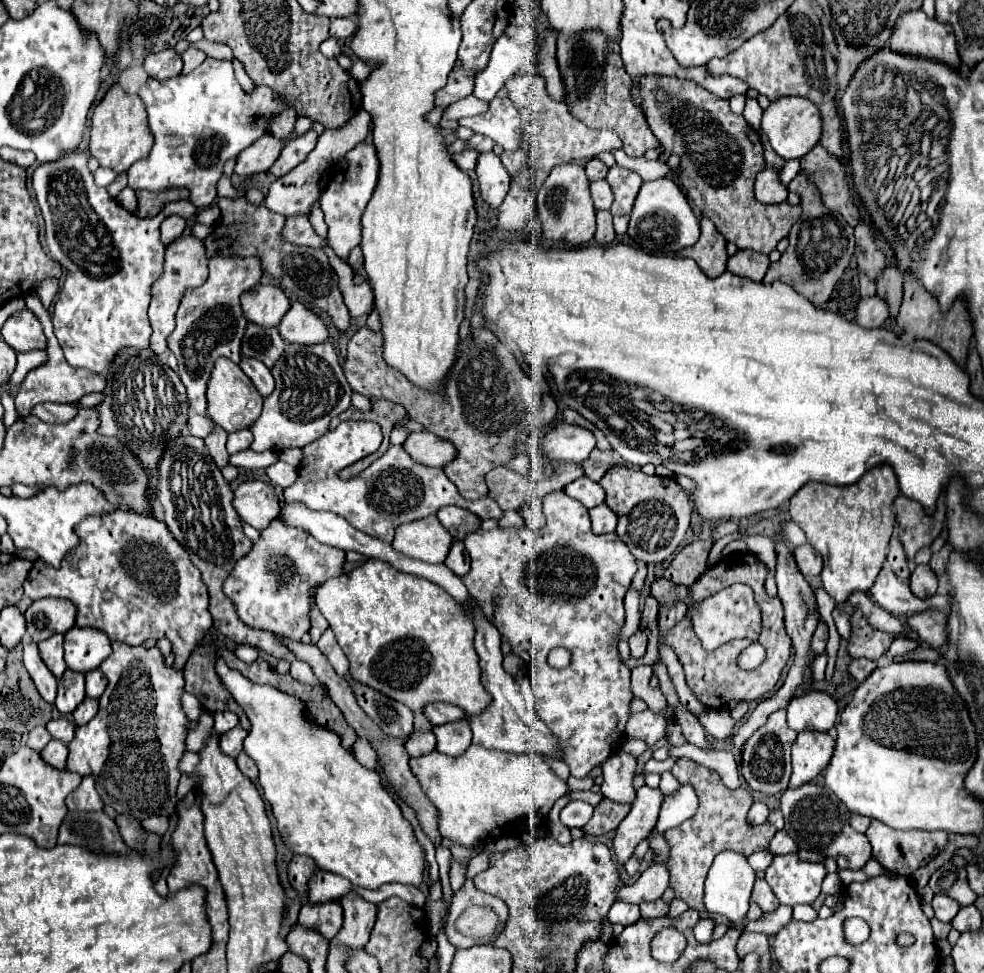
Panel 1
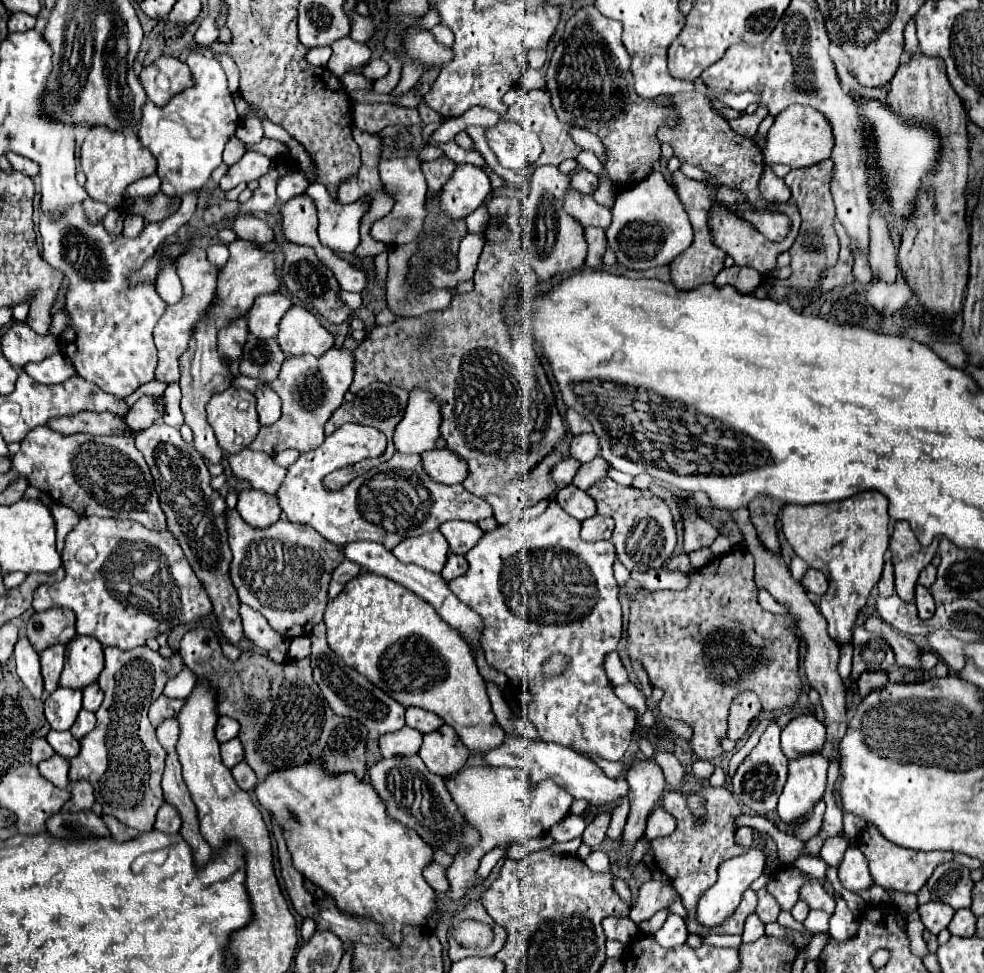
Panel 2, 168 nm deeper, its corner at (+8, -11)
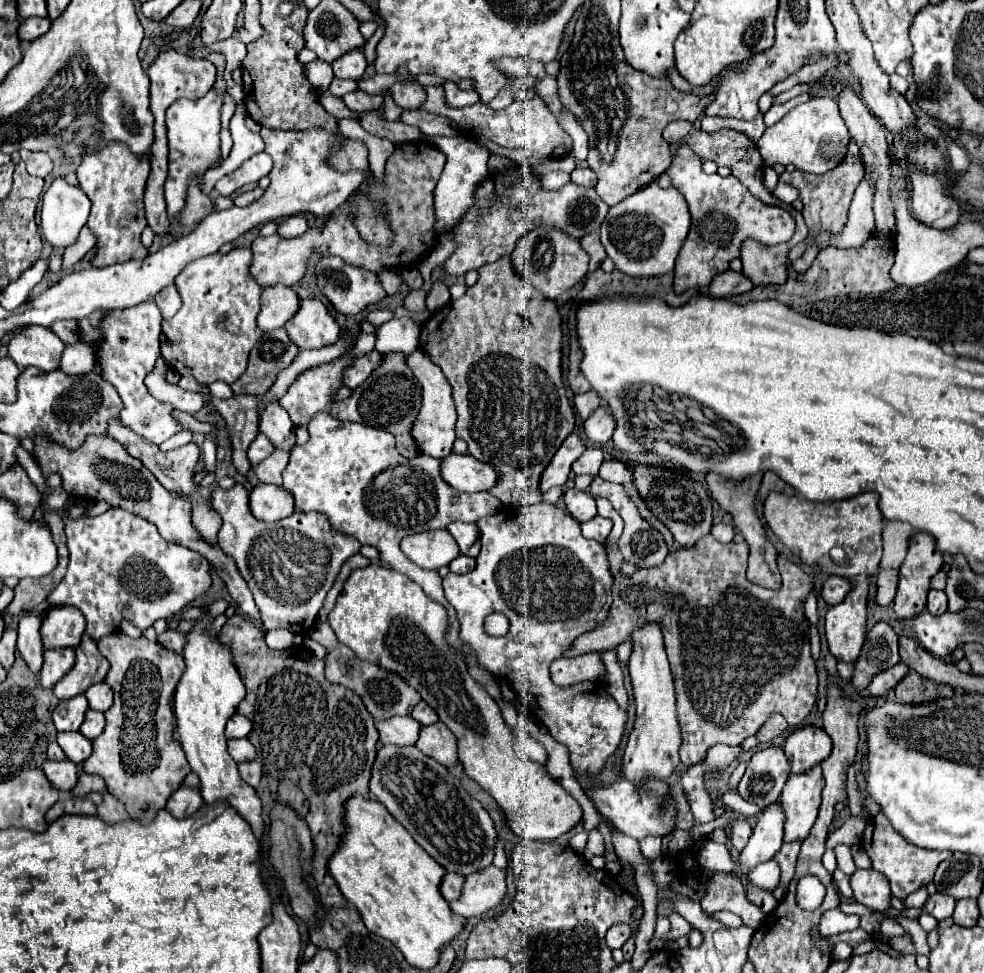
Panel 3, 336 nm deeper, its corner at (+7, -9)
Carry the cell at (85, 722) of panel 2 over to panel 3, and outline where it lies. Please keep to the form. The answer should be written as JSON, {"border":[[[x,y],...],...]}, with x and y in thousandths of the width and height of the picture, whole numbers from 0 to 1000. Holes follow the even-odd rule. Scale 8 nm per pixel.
{"border":[[[90,729],[88,735],[86,735],[86,741],[84,741],[84,745],[82,745],[82,753],[84,753],[88,760],[95,762],[97,757],[101,757],[101,755],[105,753],[105,749],[107,749],[107,735],[101,733],[101,731]]]}

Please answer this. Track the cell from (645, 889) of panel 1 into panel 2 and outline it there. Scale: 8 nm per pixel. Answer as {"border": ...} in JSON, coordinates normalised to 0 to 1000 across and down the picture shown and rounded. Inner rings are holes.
{"border":[[[657,905],[657,908],[652,908],[652,912],[648,916],[648,924],[640,934],[640,945],[644,949],[652,949],[652,947],[661,945],[667,936],[671,936],[679,928],[683,928],[683,924],[687,920],[689,918],[685,916],[685,912],[675,908],[675,905]]]}

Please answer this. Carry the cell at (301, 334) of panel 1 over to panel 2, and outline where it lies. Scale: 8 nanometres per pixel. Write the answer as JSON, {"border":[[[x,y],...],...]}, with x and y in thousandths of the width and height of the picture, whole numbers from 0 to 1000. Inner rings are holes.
{"border":[[[299,313],[285,330],[283,355],[291,365],[327,365],[337,359],[339,346],[323,332],[317,320],[309,313]]]}

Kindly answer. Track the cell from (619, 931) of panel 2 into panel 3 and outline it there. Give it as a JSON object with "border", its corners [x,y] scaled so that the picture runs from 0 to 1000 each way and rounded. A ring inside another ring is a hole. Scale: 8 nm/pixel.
{"border":[[[623,951],[617,957],[617,971],[621,975],[631,975],[633,969],[641,963],[641,953],[639,951]]]}

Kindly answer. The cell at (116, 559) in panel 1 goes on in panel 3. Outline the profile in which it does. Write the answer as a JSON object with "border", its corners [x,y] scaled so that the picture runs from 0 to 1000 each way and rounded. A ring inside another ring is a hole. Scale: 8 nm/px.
{"border":[[[23,459],[19,461],[19,478],[38,498],[44,525],[58,525],[66,533],[68,562],[72,568],[70,585],[64,597],[52,607],[48,618],[54,624],[78,624],[86,632],[86,651],[92,657],[99,659],[121,649],[123,636],[135,638],[141,646],[153,644],[160,636],[174,636],[182,632],[190,620],[212,605],[212,577],[206,570],[186,560],[168,556],[155,538],[127,523],[111,523],[99,531],[72,533],[66,526],[73,517],[71,508],[62,501],[50,503],[40,478]]]}

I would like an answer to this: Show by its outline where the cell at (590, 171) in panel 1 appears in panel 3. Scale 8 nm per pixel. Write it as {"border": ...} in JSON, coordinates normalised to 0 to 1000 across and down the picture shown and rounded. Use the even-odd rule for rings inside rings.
{"border":[[[586,172],[586,174],[580,178],[580,186],[582,186],[584,190],[592,190],[592,192],[605,192],[607,182],[605,182],[605,178],[603,178],[599,172]]]}

